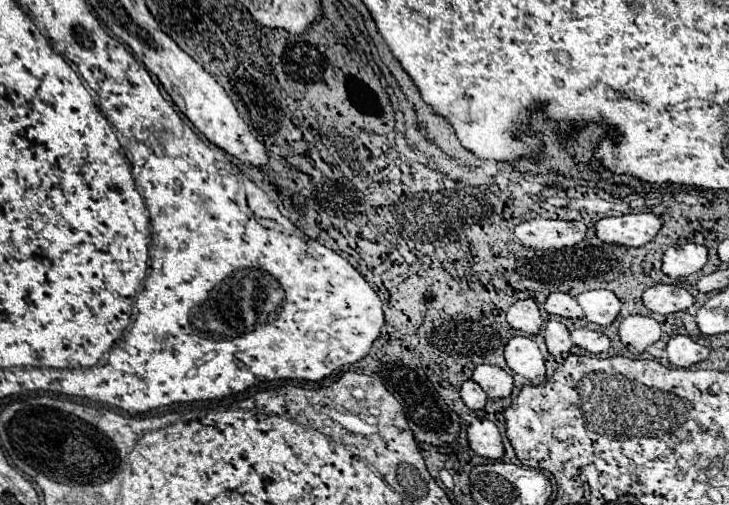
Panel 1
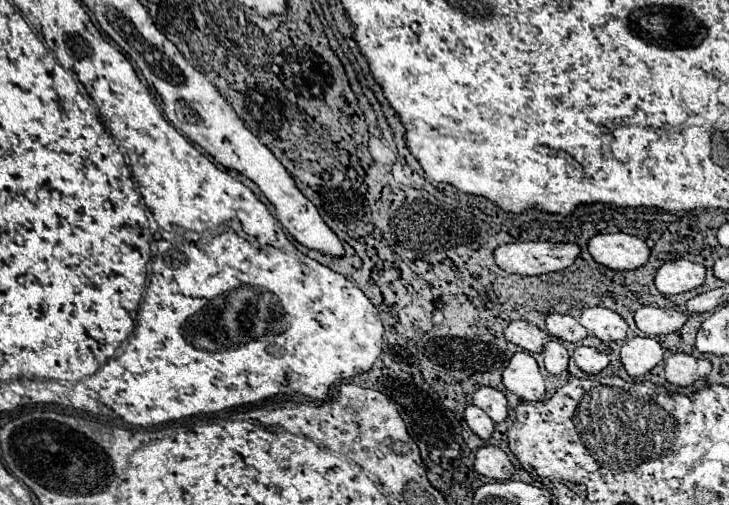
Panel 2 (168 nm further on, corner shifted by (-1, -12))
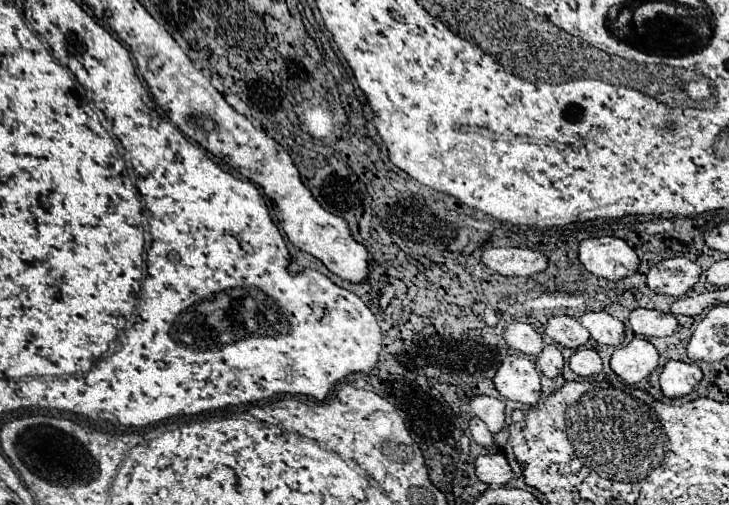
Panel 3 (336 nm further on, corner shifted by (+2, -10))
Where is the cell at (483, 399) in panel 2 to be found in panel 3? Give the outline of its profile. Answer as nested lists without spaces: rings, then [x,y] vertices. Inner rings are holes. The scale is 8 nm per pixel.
[[[476,396],[470,402],[472,412],[488,426],[492,434],[500,432],[504,426],[504,402],[492,396]]]

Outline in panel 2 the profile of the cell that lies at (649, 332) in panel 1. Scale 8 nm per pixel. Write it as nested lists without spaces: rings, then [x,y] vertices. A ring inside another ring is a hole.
[[[635,336],[621,348],[621,362],[631,376],[641,376],[653,370],[663,360],[663,348],[649,336]]]

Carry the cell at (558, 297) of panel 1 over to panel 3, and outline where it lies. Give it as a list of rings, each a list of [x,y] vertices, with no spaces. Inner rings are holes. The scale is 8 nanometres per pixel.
[[[554,316],[548,320],[546,326],[546,334],[560,346],[564,348],[580,348],[588,342],[590,334],[588,330],[570,316]]]

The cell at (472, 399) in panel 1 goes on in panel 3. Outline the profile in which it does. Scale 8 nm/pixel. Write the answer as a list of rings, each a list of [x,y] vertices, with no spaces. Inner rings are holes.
[[[472,418],[470,420],[470,434],[472,434],[472,438],[476,440],[476,444],[480,444],[480,446],[484,446],[484,448],[490,448],[492,446],[492,434],[490,434],[490,430],[484,426],[484,422],[480,422],[480,418]]]

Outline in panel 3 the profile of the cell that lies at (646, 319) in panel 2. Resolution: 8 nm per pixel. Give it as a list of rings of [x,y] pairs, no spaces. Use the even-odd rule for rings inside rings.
[[[638,308],[630,314],[630,326],[640,336],[670,336],[678,330],[678,322],[672,314],[664,314],[658,310]]]

